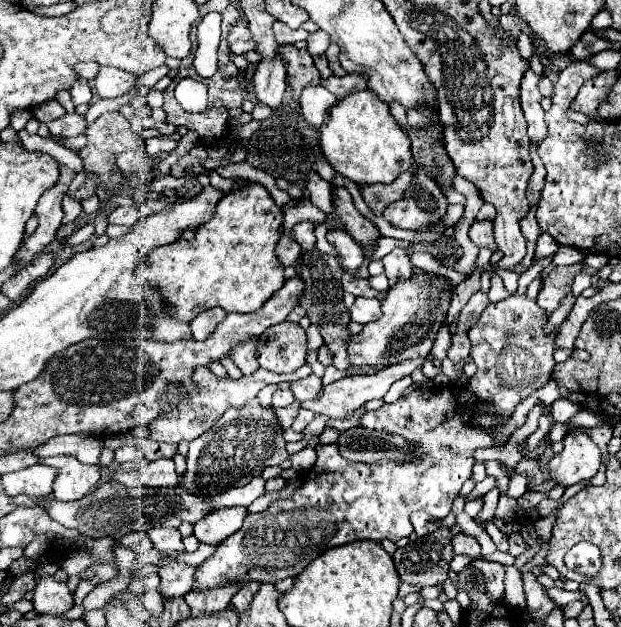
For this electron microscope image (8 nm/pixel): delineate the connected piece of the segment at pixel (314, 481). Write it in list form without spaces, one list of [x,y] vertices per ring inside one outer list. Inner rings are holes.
[[[510,295],[504,301],[488,305],[478,323],[468,331],[468,337],[472,341],[472,359],[478,365],[478,371],[474,377],[458,387],[458,385],[448,385],[434,389],[430,397],[424,397],[424,393],[418,389],[396,403],[384,403],[378,411],[368,411],[360,419],[360,427],[366,429],[376,429],[376,431],[386,431],[392,435],[402,435],[408,445],[410,453],[414,459],[400,459],[400,461],[390,461],[382,459],[378,463],[354,463],[346,461],[339,452],[336,443],[317,445],[317,461],[308,473],[304,485],[296,489],[292,499],[284,501],[274,501],[266,511],[262,513],[250,513],[234,535],[230,535],[226,541],[222,541],[216,549],[216,553],[206,559],[198,573],[192,589],[208,589],[216,587],[222,583],[236,581],[238,585],[246,581],[282,581],[286,577],[294,577],[302,573],[302,569],[312,563],[322,551],[338,545],[346,545],[352,541],[398,541],[402,537],[408,537],[414,529],[410,523],[410,513],[414,511],[426,511],[432,517],[446,517],[450,513],[452,501],[458,497],[464,481],[470,479],[472,475],[472,465],[474,465],[474,451],[480,447],[490,447],[494,445],[494,431],[496,427],[504,425],[510,421],[514,407],[532,391],[544,387],[552,379],[554,371],[554,341],[558,337],[558,329],[552,333],[546,333],[546,323],[548,317],[538,309],[536,301],[526,299],[524,295]]]

